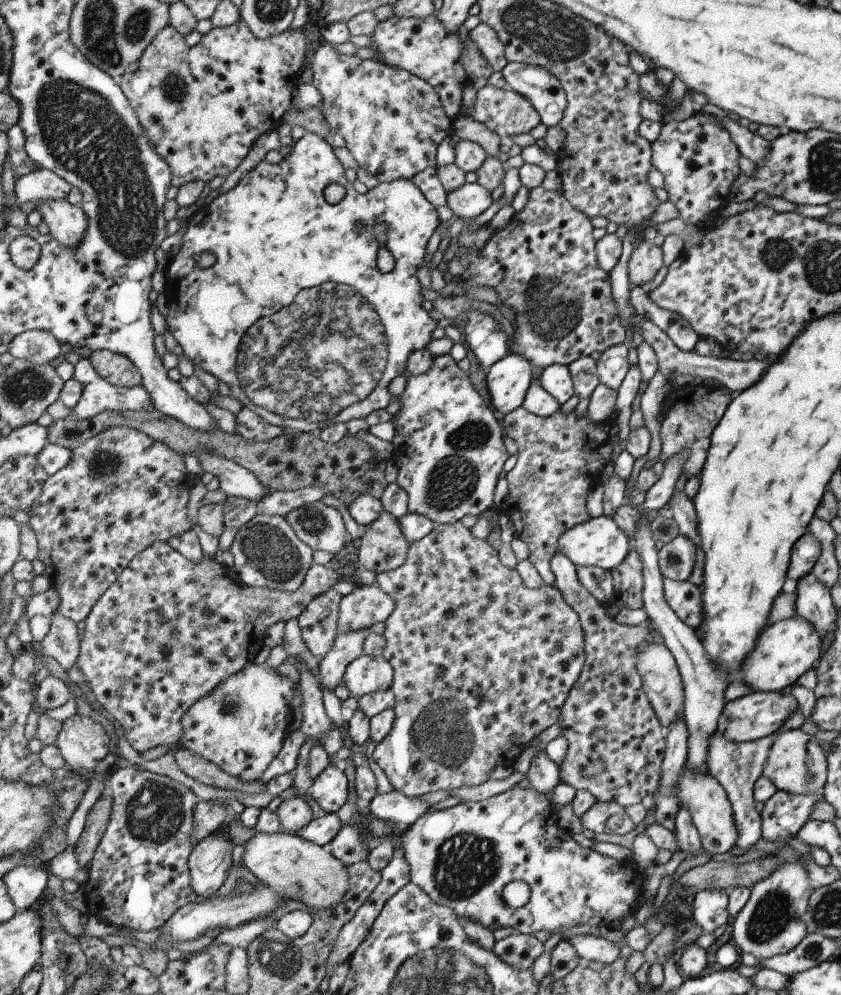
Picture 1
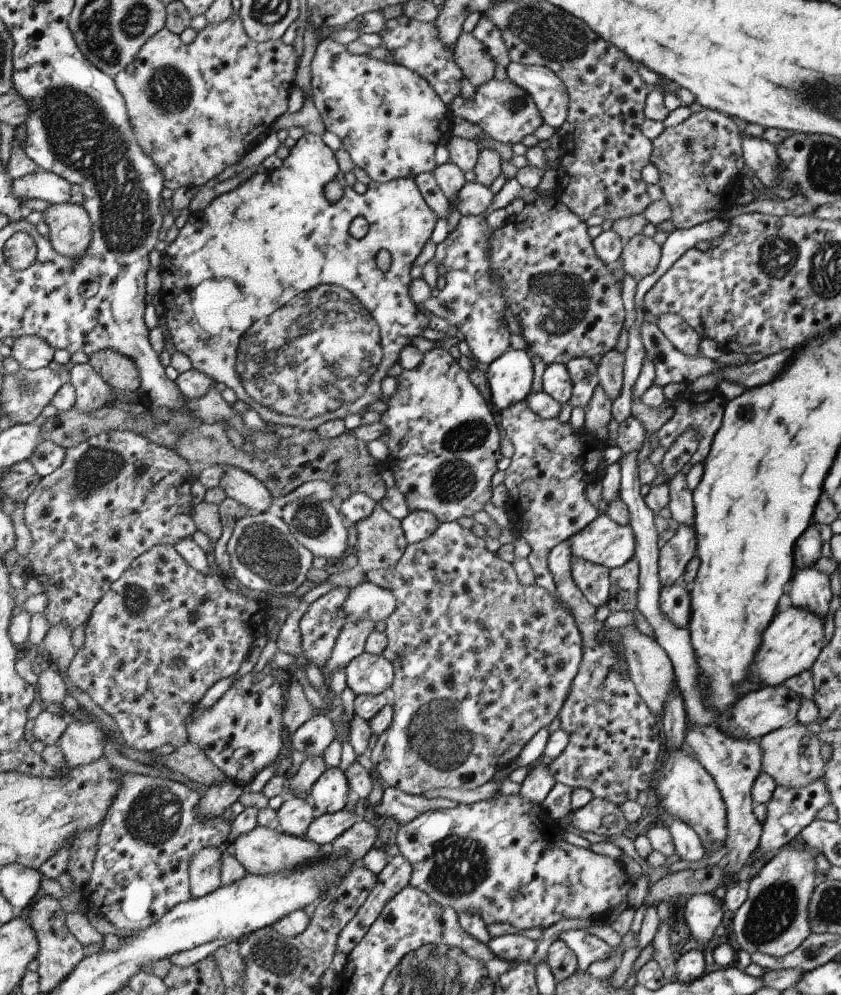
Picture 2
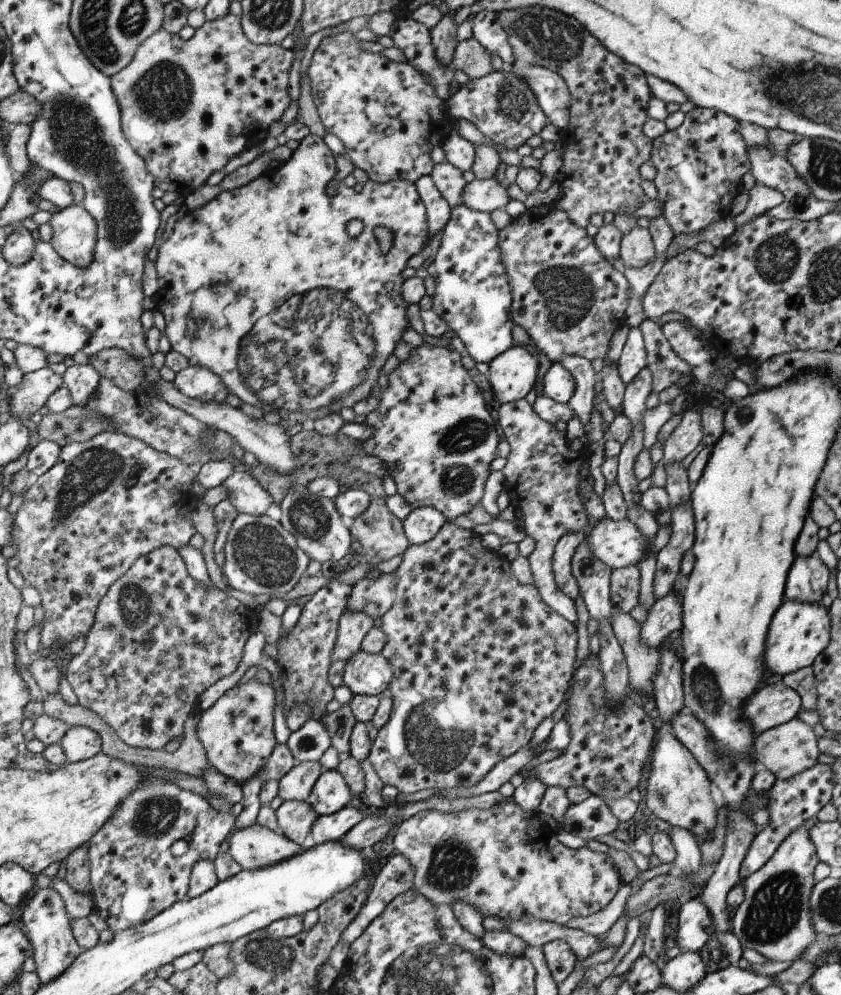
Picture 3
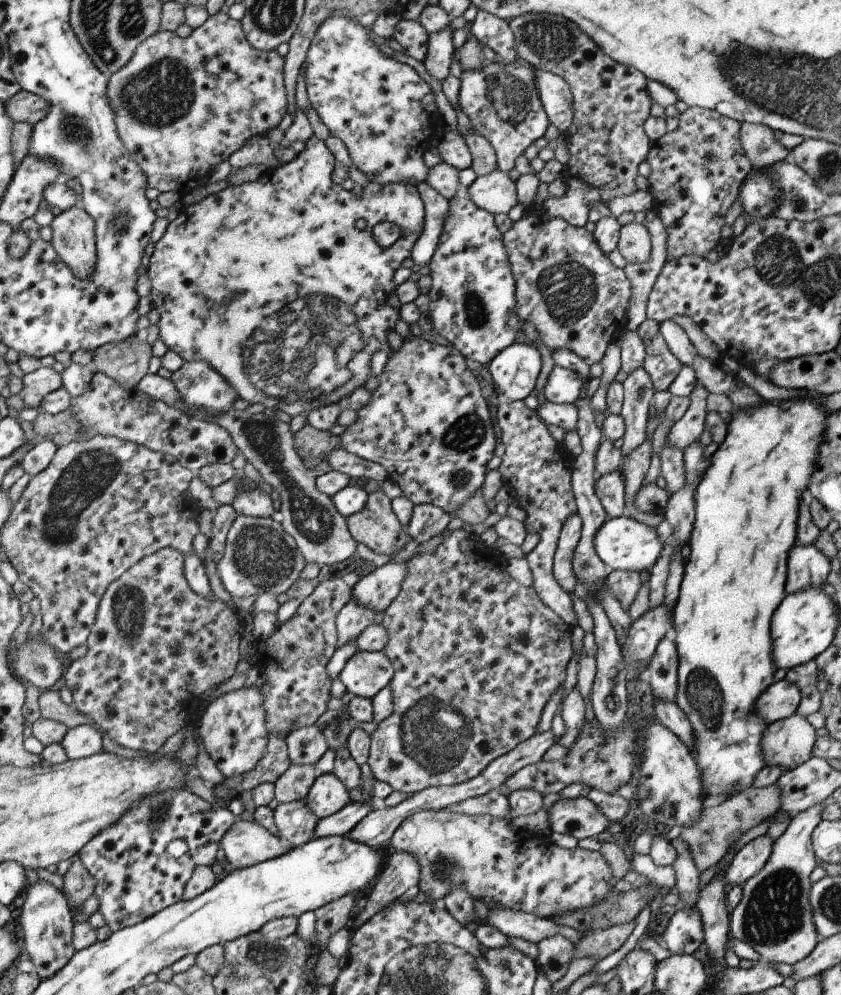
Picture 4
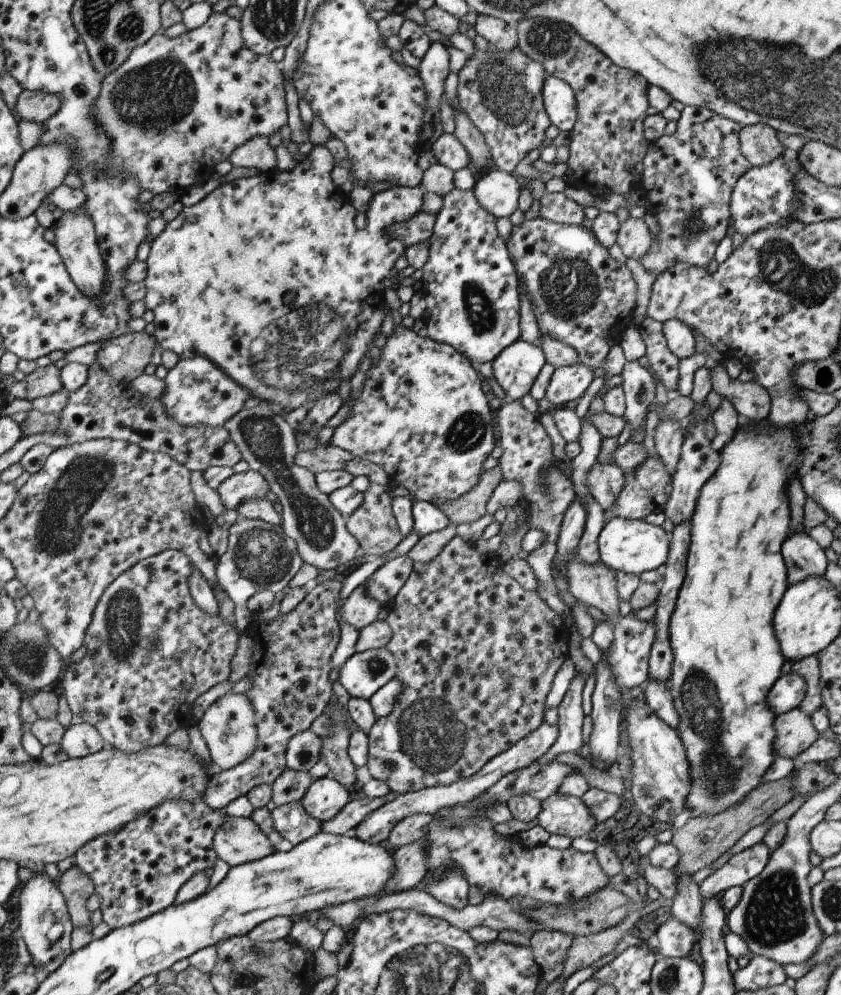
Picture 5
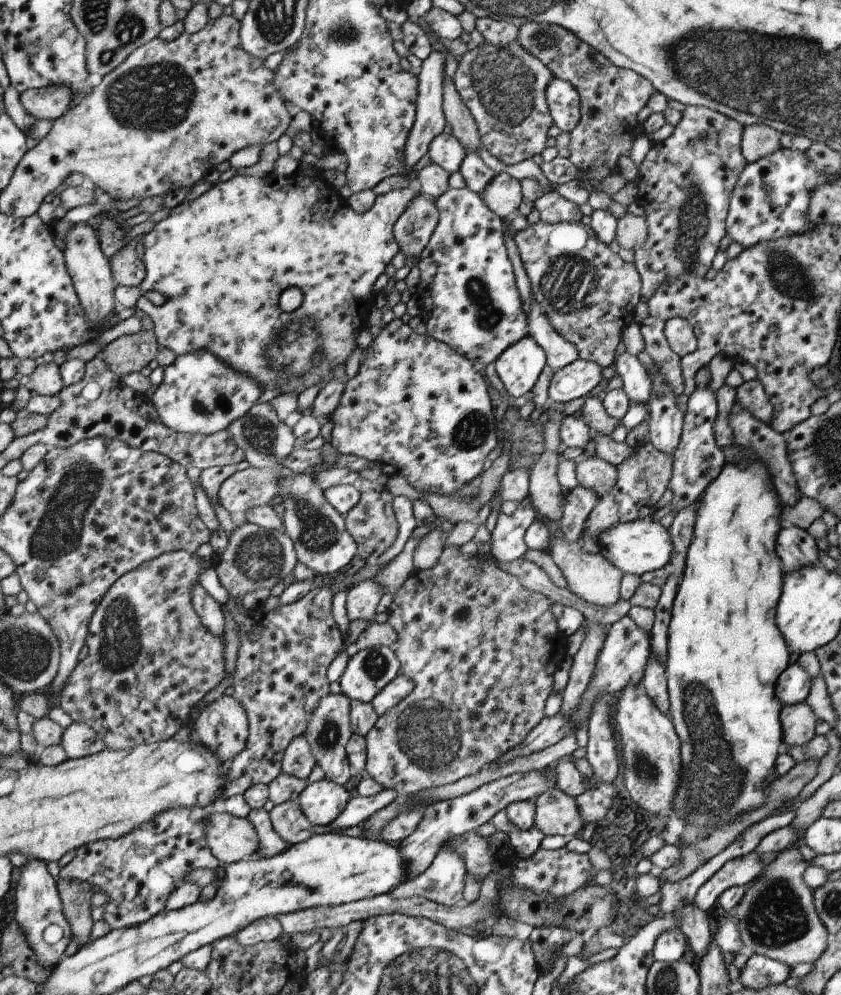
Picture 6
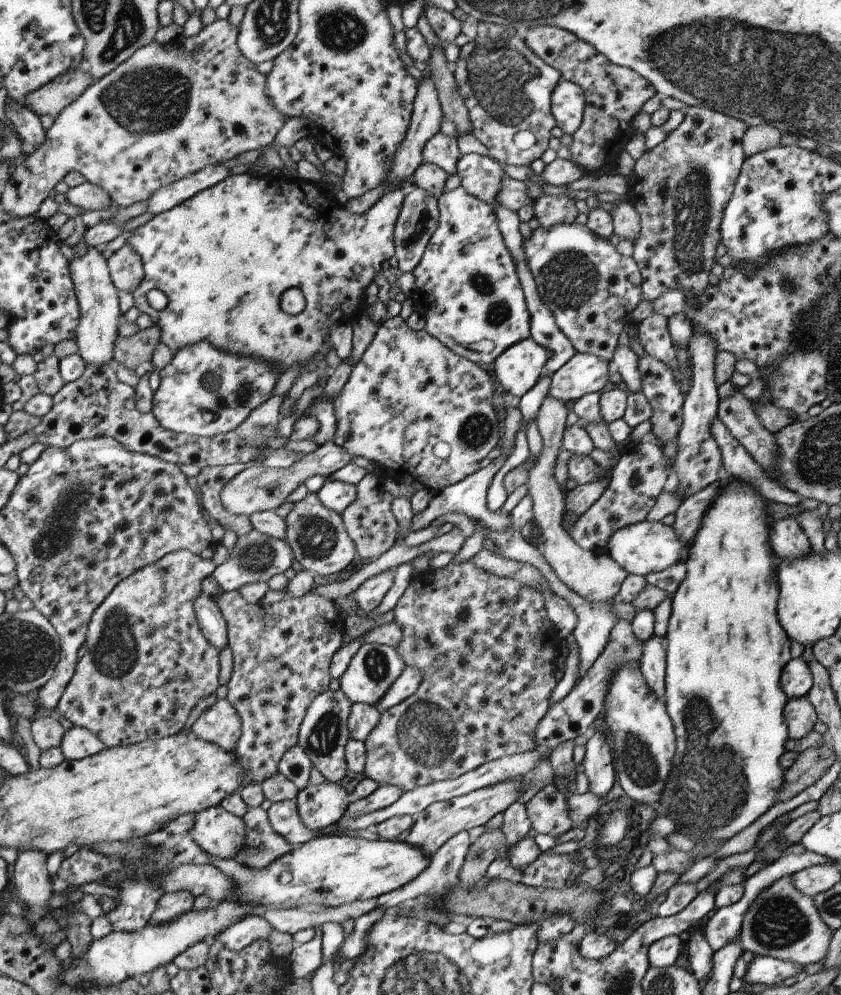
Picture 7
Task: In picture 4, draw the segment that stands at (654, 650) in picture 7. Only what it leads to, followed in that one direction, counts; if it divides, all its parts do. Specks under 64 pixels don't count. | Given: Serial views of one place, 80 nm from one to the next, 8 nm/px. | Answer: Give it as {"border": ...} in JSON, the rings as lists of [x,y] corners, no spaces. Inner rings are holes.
{"border":[[[654,697],[654,719],[665,728],[672,730],[688,749],[694,748],[694,730],[690,728],[690,720],[674,702],[664,702]]]}

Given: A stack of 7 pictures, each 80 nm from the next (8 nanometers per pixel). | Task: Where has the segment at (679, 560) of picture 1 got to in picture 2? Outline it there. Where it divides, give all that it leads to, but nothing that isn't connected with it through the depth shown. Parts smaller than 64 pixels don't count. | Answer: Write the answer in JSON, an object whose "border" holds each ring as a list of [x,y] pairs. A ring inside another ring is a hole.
{"border":[[[680,525],[666,546],[659,550],[659,577],[663,588],[682,578],[688,562],[697,554],[695,529]]]}

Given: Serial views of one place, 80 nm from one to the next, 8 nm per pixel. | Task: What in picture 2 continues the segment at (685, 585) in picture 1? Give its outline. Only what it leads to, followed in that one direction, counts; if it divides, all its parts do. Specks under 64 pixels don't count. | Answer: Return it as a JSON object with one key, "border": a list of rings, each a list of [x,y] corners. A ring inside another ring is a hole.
{"border":[[[680,582],[672,583],[661,590],[661,609],[668,618],[681,627],[688,627],[691,619],[691,589],[681,585]]]}

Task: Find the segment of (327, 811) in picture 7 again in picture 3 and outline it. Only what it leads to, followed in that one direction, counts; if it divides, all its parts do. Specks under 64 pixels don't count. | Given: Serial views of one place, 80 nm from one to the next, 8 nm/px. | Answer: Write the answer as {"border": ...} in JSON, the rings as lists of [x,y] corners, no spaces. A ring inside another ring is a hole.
{"border":[[[336,769],[324,770],[305,802],[314,808],[318,816],[330,815],[347,806],[352,796],[342,773]]]}

